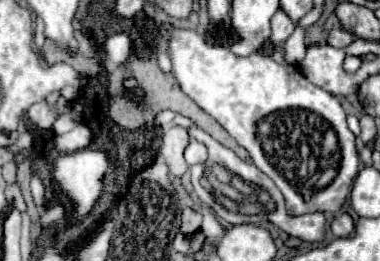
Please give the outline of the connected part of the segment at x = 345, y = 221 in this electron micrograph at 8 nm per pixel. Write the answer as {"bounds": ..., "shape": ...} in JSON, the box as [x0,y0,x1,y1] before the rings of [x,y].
{"bounds":[332,213,354,237],"shape":[[[342,213],[332,221],[332,233],[336,237],[348,237],[352,231],[354,231],[354,221],[348,213]]]}

